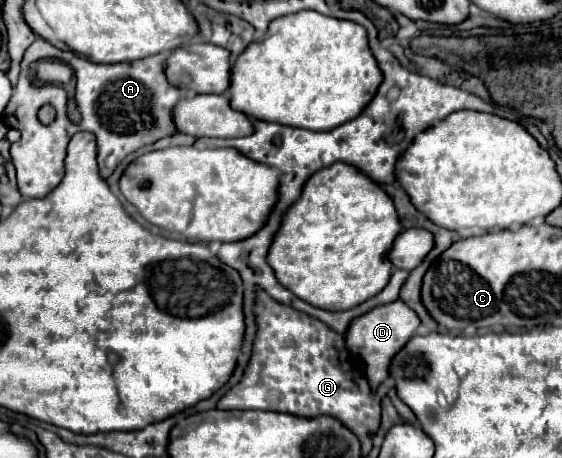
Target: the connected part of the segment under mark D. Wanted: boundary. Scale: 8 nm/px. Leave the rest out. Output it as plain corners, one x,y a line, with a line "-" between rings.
395,300
391,304
373,308
371,312
363,314
361,318
355,318
355,322
349,326
347,336
345,336
347,348
349,348
349,352
363,358
365,374
369,378
369,384
373,392
389,376
391,358
395,358
397,350
401,350
409,342
409,338
415,334
419,324
421,324
421,320
419,320
417,312
413,308
409,308
407,302

